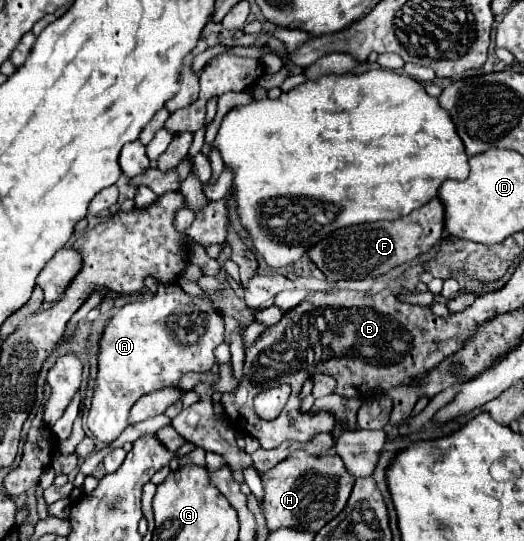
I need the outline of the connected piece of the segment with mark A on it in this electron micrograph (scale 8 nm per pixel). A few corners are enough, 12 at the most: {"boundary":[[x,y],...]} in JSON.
{"boundary":[[218,293],[126,303],[100,337],[88,429],[112,443],[146,393],[206,373]]}

